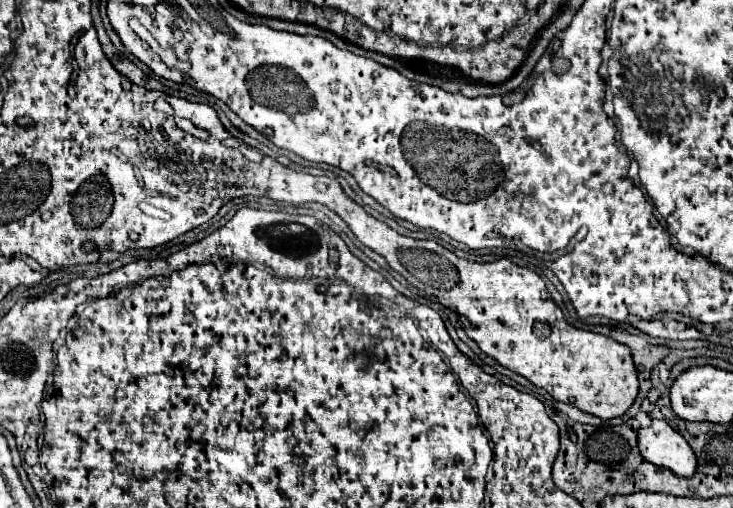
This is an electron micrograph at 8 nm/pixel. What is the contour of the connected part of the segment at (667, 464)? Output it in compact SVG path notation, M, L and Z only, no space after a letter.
M653 419L649 427L637 431L637 447L641 457L657 467L675 471L681 477L695 473L697 459L689 443L667 423Z

